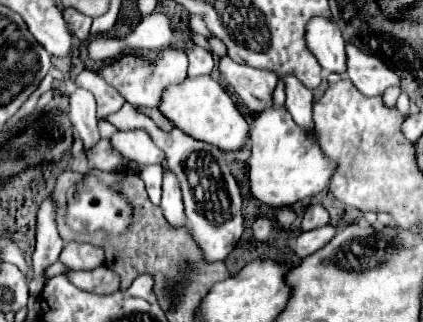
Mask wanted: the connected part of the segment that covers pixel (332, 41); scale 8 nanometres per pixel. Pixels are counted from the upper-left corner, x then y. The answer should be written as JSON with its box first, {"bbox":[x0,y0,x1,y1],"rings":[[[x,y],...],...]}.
{"bbox":[305,18,347,74],"rings":[[[313,18],[307,24],[305,40],[323,70],[335,72],[335,74],[345,74],[345,62],[347,62],[345,42],[333,20]]]}

